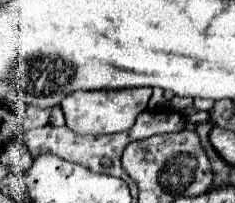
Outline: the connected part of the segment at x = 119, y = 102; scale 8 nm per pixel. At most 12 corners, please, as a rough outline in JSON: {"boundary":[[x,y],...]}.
{"boundary":[[149,88],[73,92],[61,102],[77,134],[125,132]]}

